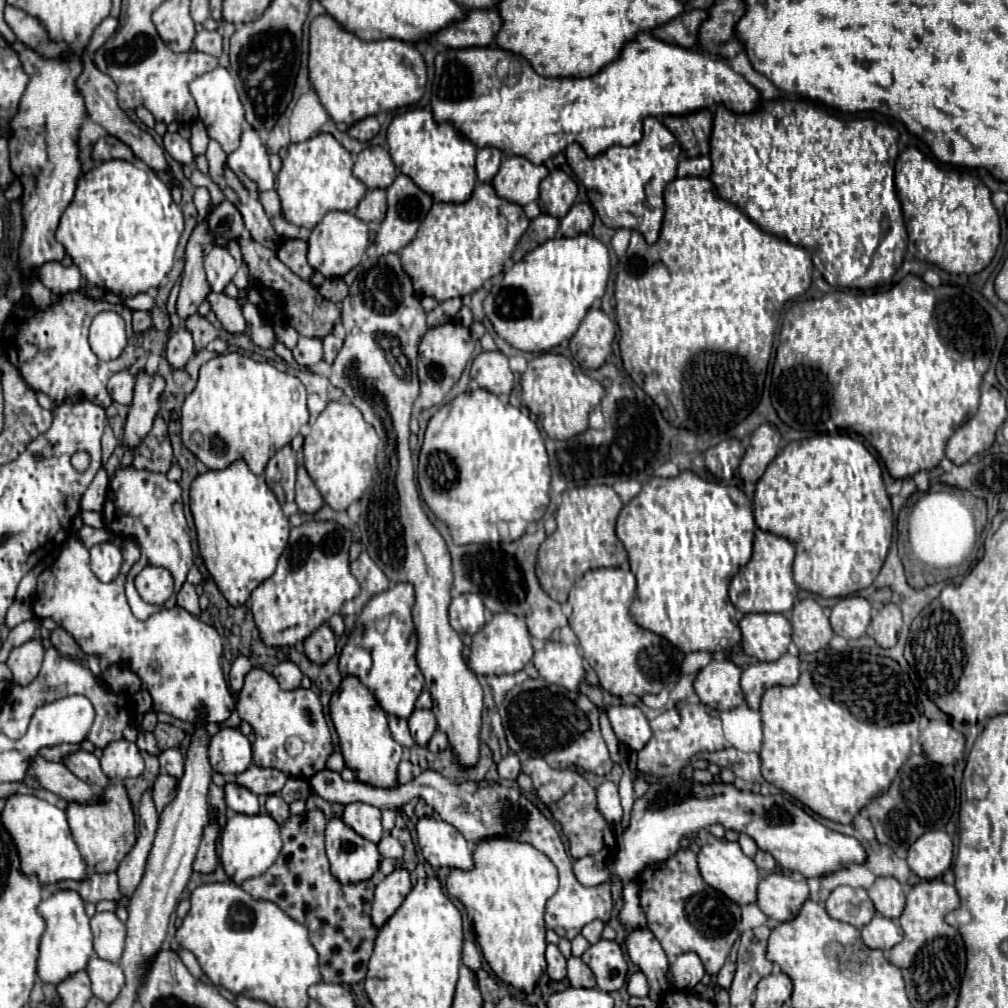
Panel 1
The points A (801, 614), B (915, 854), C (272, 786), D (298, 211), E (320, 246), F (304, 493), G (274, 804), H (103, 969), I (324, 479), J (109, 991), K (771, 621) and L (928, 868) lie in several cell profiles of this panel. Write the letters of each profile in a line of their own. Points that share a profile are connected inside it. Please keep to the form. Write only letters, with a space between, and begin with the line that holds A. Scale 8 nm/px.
A
B L
C
D
E
F
G
H J
I
K

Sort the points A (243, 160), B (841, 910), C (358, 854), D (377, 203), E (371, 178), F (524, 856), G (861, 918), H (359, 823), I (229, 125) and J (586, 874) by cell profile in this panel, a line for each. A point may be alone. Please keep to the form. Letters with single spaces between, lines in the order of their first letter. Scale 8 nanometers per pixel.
A
B G
C
D
E
F
H
I
J

